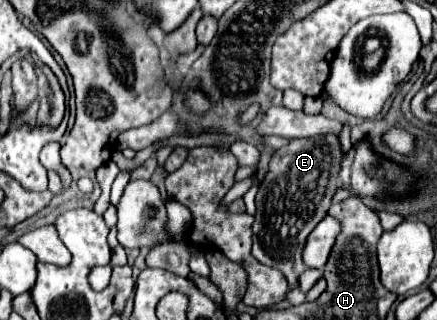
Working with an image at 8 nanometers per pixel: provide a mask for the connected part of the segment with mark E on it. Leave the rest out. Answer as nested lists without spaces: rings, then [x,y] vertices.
[[[325,135],[317,139],[291,139],[285,147],[273,153],[269,163],[269,171],[263,177],[259,191],[257,191],[257,213],[253,223],[253,257],[263,265],[279,269],[289,285],[297,285],[297,277],[305,271],[301,261],[301,251],[305,245],[307,235],[315,229],[315,225],[327,215],[331,197],[337,191],[337,175],[341,163],[341,143],[337,135]]]

